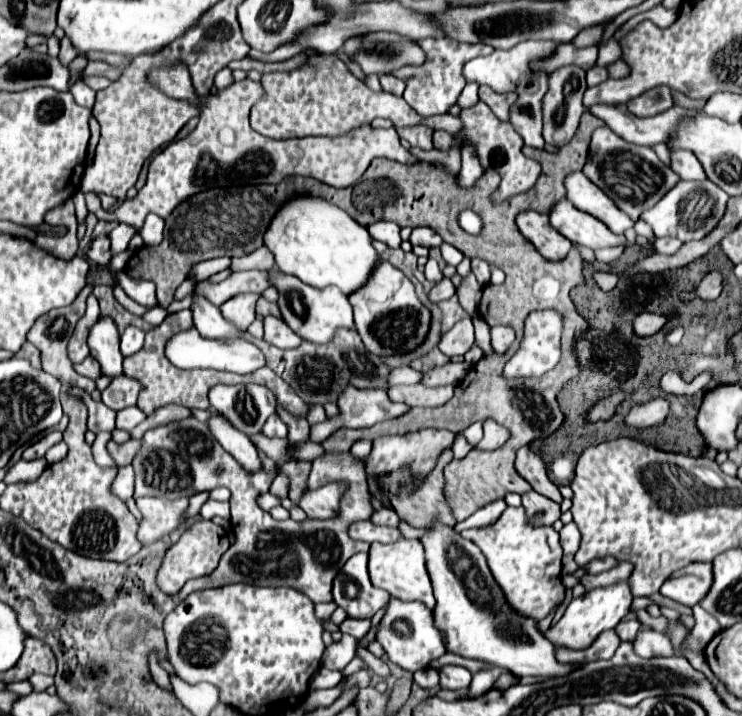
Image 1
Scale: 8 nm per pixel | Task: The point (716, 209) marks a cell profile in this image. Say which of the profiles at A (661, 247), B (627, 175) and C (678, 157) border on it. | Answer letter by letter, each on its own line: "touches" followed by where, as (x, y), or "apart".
A: touches (670, 238)
B: touches (660, 199)
C: touches (693, 179)

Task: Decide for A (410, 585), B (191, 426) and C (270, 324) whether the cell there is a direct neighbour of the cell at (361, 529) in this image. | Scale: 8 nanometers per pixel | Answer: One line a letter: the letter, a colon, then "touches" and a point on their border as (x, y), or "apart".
A: touches (386, 542)
B: touches (352, 537)
C: apart

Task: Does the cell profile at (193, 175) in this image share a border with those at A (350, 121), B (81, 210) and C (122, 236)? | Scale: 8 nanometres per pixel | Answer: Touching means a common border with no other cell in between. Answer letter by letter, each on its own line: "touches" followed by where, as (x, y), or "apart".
A: touches (291, 137)
B: touches (86, 203)
C: touches (128, 225)

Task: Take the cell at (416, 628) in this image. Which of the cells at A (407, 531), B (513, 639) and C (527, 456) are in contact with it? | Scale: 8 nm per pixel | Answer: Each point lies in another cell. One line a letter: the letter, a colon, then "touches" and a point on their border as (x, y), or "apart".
A: apart
B: touches (433, 622)
C: apart

